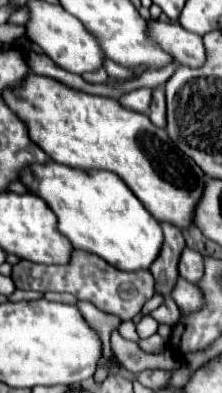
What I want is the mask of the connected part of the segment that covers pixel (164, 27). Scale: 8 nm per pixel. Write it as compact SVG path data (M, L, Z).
M149 22L149 36L179 64L199 68L205 64L205 44L199 34L181 28L179 22Z

